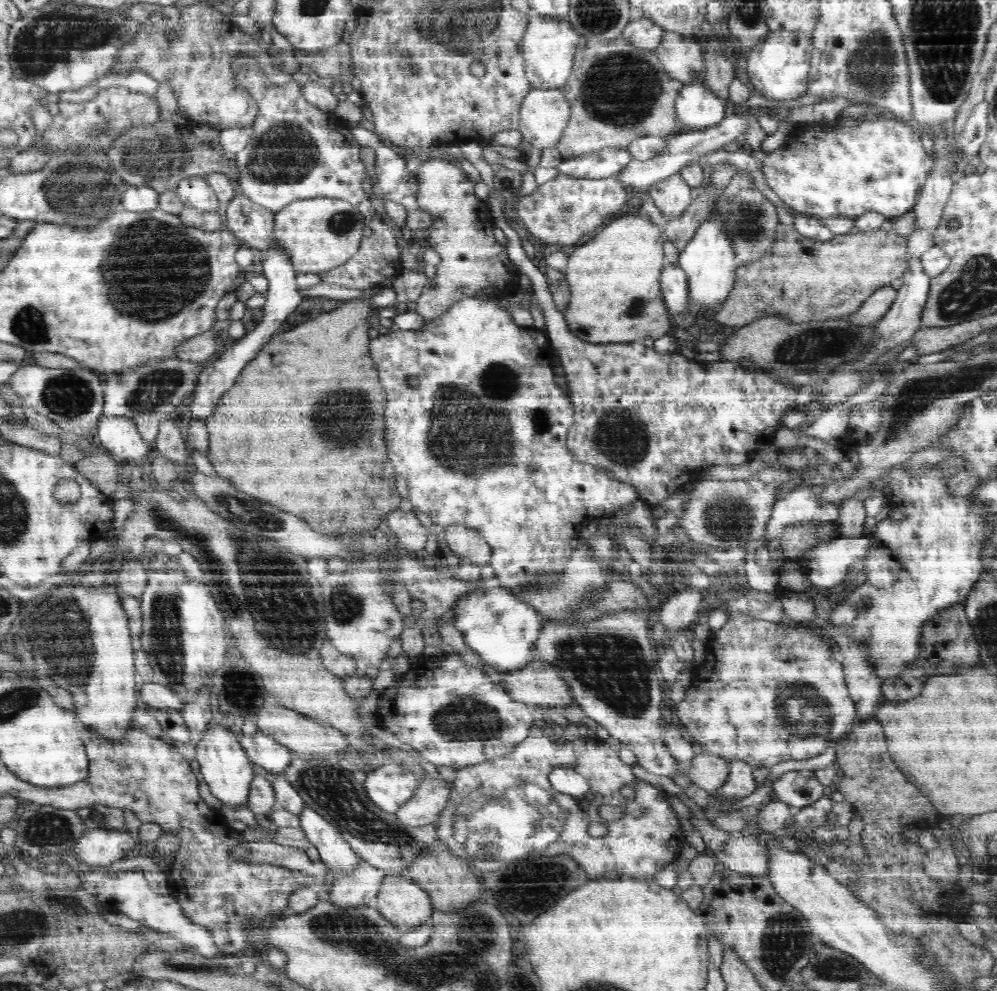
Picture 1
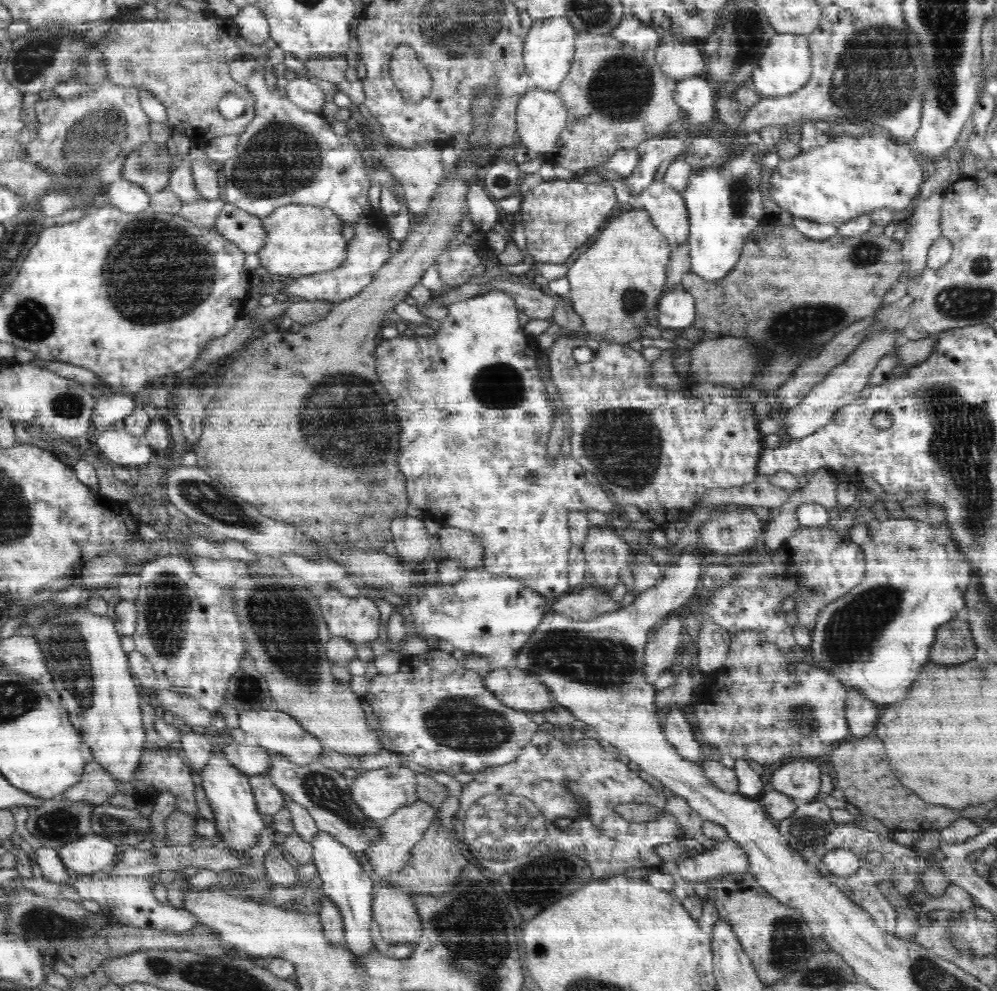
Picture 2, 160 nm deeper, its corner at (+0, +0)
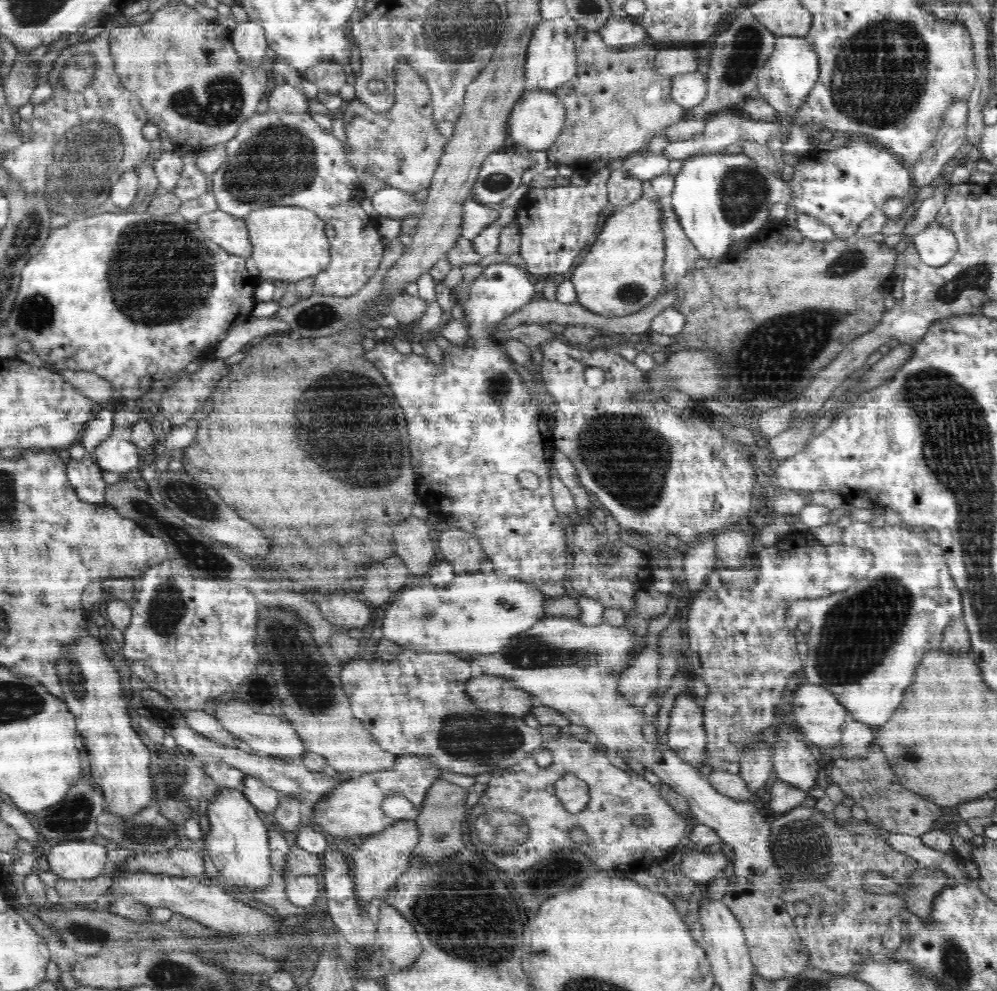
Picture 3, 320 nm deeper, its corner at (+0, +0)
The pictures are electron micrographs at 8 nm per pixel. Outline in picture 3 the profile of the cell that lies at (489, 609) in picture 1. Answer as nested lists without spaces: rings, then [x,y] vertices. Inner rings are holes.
[[[494,572],[460,574],[452,580],[450,586],[444,588],[404,588],[386,609],[382,626],[383,638],[418,652],[494,654],[510,646],[514,636],[530,630],[545,616],[544,598],[546,596],[536,586],[518,582],[514,578],[500,578]]]

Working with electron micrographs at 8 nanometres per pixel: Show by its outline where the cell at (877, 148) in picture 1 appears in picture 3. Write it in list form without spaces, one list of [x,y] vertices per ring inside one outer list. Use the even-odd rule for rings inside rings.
[[[868,138],[849,141],[848,146],[830,152],[821,150],[820,146],[793,166],[795,173],[786,182],[792,189],[790,204],[798,214],[808,214],[826,224],[838,239],[858,235],[862,222],[880,209],[887,198],[898,197],[906,201],[911,198],[912,173],[904,162],[905,159]]]

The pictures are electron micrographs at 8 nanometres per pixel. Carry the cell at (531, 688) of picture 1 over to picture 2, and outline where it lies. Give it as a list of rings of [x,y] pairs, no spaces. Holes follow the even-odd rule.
[[[503,666],[502,669],[498,669],[496,672],[489,672],[483,678],[483,685],[498,697],[498,701],[502,705],[514,710],[538,713],[556,707],[556,701],[554,701],[552,693],[538,680],[535,674],[514,666]]]

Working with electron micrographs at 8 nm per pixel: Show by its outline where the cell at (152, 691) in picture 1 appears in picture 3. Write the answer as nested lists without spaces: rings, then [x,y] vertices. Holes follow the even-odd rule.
[[[200,709],[181,712],[188,725],[190,725],[190,728],[195,730],[195,732],[203,734],[206,738],[209,738],[218,744],[237,748],[238,744],[236,744],[234,735],[227,732],[227,730],[224,730],[220,721],[214,718],[214,716],[206,714]]]

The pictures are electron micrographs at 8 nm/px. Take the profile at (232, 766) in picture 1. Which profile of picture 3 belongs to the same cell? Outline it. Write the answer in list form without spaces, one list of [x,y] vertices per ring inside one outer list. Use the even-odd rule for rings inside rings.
[[[221,788],[218,796],[210,800],[207,808],[210,829],[204,837],[204,846],[207,858],[217,868],[217,881],[224,881],[226,884],[238,888],[241,892],[247,892],[248,896],[252,891],[264,890],[271,882],[272,865],[270,865],[269,836],[266,824],[258,816],[257,808],[254,808],[250,801],[243,795],[242,789]]]

